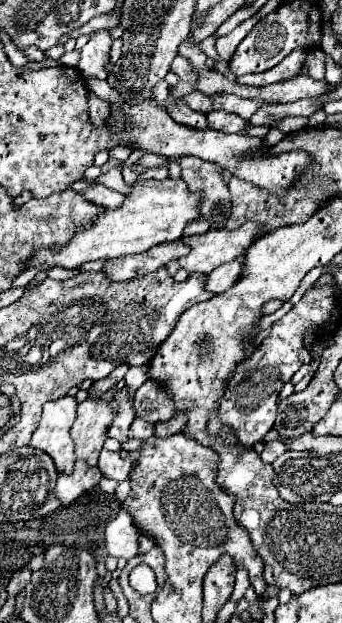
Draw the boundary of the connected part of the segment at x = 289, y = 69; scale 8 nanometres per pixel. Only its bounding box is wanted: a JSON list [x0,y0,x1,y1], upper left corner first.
[236,49,306,87]

